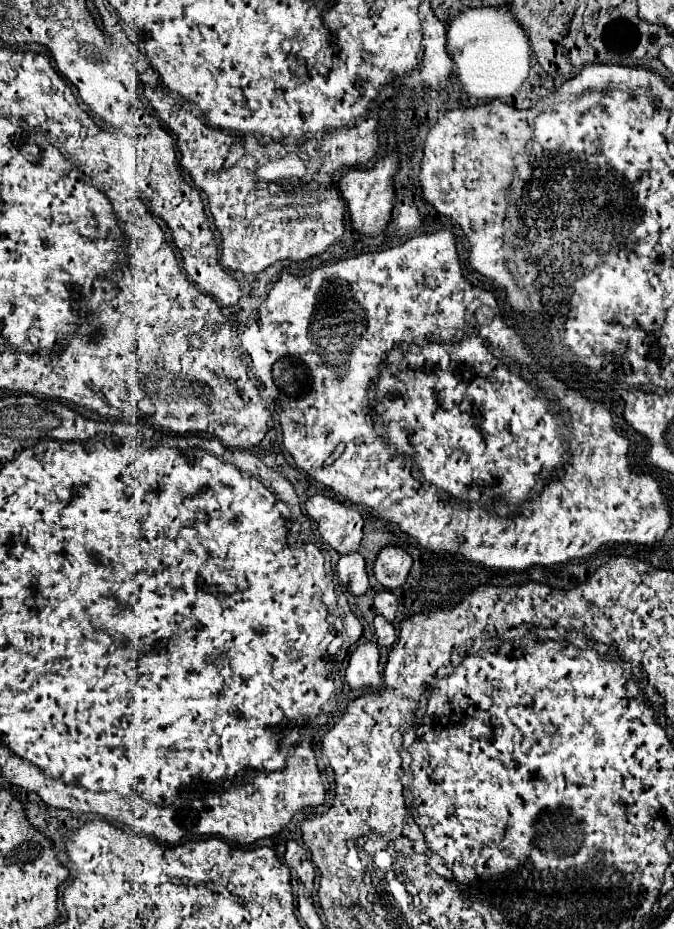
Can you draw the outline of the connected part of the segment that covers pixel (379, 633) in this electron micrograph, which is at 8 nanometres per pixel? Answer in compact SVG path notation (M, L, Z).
M376 613L376 617L374 617L374 629L376 629L376 639L378 639L380 647L392 647L394 645L396 629L380 613Z

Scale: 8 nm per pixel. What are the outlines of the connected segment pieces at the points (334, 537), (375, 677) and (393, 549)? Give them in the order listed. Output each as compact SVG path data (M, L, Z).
M314 495L306 501L308 515L318 523L318 531L326 543L338 553L356 551L362 539L362 517L358 511L334 501L326 495Z
M362 643L350 655L350 663L346 669L346 681L354 689L364 687L380 687L380 653L376 643Z
M386 545L378 551L378 557L374 561L374 577L380 585L386 589L402 587L402 583L408 577L408 571L412 567L412 557L396 545Z

